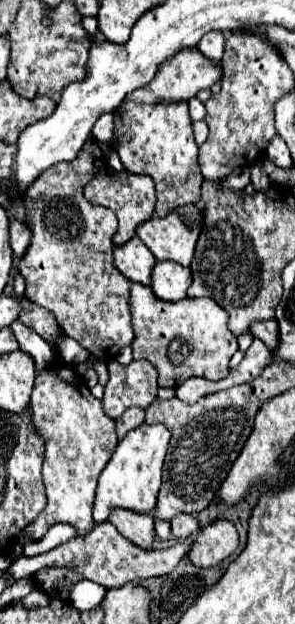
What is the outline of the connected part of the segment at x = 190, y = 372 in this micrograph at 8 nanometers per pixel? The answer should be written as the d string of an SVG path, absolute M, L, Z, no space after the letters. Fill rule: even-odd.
M130 283L128 301L130 301L132 329L134 329L134 341L130 345L134 351L134 359L148 359L156 367L160 387L176 387L196 375L218 381L230 373L228 363L232 355L238 351L238 341L232 335L232 331L228 331L228 313L216 301L208 297L196 297L196 299L168 303L168 301L156 299L156 295L152 295L152 289L142 283Z

